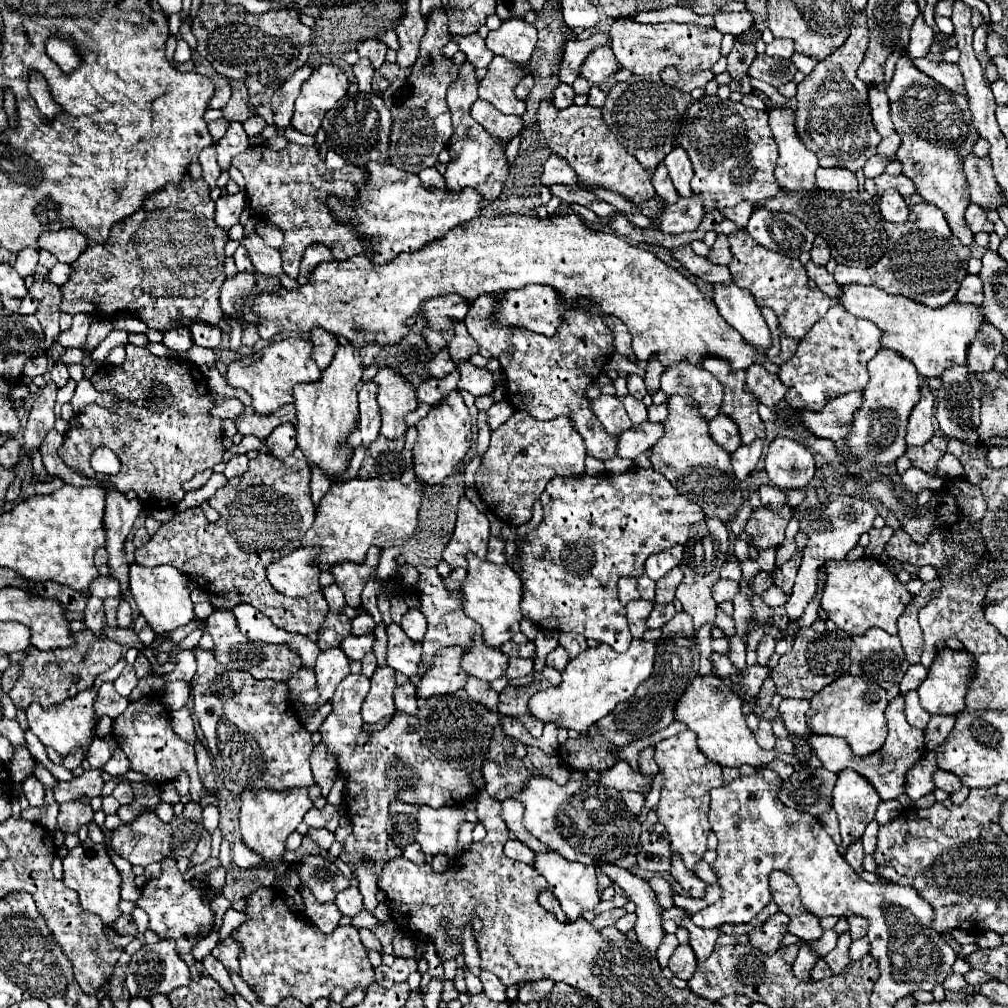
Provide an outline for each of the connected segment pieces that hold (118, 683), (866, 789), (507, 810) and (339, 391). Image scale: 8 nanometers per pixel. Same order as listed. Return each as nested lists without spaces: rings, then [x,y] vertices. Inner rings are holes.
[[[125,667],[123,669],[123,673],[115,679],[115,689],[117,689],[117,693],[119,695],[123,695],[123,697],[129,697],[131,695],[131,691],[135,689],[135,685],[137,685],[137,677],[135,677],[135,671],[133,671],[133,667]]]
[[[841,771],[833,789],[833,807],[839,815],[841,825],[841,853],[849,843],[857,841],[865,827],[873,821],[875,809],[879,805],[879,795],[871,789],[871,783],[855,771]]]
[[[505,799],[501,809],[501,817],[507,823],[507,829],[515,835],[515,839],[519,839],[523,845],[527,845],[533,851],[547,851],[549,847],[545,847],[541,841],[537,841],[521,823],[523,819],[523,805],[517,799]]]
[[[339,345],[331,365],[321,373],[319,381],[295,385],[293,397],[297,407],[297,443],[309,463],[323,469],[327,477],[341,475],[349,467],[351,449],[343,443],[359,423],[357,383],[363,375],[359,349],[353,345]]]

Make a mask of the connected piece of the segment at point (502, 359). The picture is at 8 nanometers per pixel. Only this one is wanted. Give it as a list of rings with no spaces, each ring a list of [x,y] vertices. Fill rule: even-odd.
[[[489,295],[475,299],[467,311],[465,325],[475,343],[485,347],[501,363],[501,371],[505,373],[505,401],[513,409],[525,411],[539,421],[559,415],[571,417],[575,429],[585,441],[587,455],[601,461],[615,457],[617,437],[605,433],[603,425],[599,425],[599,419],[589,409],[591,401],[583,393],[585,387],[601,375],[605,363],[613,355],[611,329],[607,329],[603,321],[595,321],[595,317],[587,317],[585,313],[569,313],[555,337],[545,337],[519,327],[499,327],[489,321],[489,301]]]

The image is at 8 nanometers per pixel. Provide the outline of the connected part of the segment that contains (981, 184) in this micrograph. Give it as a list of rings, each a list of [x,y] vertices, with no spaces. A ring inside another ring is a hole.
[[[967,155],[963,159],[965,175],[969,179],[971,189],[971,203],[979,205],[981,209],[999,209],[999,205],[1007,205],[1007,197],[1003,197],[1003,191],[999,189],[999,183],[993,177],[991,161],[989,157],[977,157]]]

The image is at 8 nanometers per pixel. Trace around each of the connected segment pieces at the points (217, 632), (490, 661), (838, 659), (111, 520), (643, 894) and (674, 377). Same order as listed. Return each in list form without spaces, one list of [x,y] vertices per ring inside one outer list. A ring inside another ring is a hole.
[[[215,609],[209,619],[207,619],[207,627],[205,627],[213,641],[213,653],[217,655],[217,661],[221,663],[233,663],[237,665],[237,669],[243,669],[247,673],[251,673],[255,679],[275,679],[275,681],[287,681],[291,679],[299,667],[299,653],[291,653],[291,649],[287,649],[287,645],[265,645],[265,643],[251,643],[237,627],[235,617],[231,617],[231,611],[227,609]]]
[[[475,637],[471,649],[465,649],[461,667],[467,675],[479,677],[483,681],[495,681],[507,671],[507,655],[501,649],[487,647],[481,637]]]
[[[811,627],[799,629],[793,649],[787,655],[783,655],[777,667],[771,671],[771,679],[775,681],[777,693],[781,697],[811,699],[825,685],[829,685],[831,681],[839,679],[849,671],[849,647],[851,647],[851,637],[841,629],[825,633],[815,633]]]
[[[107,487],[107,497],[105,497],[105,515],[103,515],[103,527],[107,533],[107,553],[109,553],[109,567],[111,567],[111,577],[115,577],[123,589],[123,597],[129,595],[129,565],[127,557],[123,551],[125,539],[139,515],[143,505],[133,499],[127,501],[125,495],[121,495],[115,489]]]
[[[601,865],[601,871],[609,875],[609,879],[623,889],[625,897],[629,897],[637,909],[637,923],[635,923],[635,931],[637,931],[637,939],[639,943],[643,943],[643,947],[647,947],[651,953],[657,951],[665,931],[663,931],[663,919],[661,919],[661,907],[657,903],[657,897],[653,893],[653,889],[647,885],[645,879],[639,879],[637,875],[633,875],[627,869],[621,869],[617,865]]]
[[[679,361],[671,365],[661,377],[661,391],[671,395],[691,395],[699,405],[701,417],[707,421],[719,415],[723,387],[721,383],[703,367],[695,367],[687,361]]]

